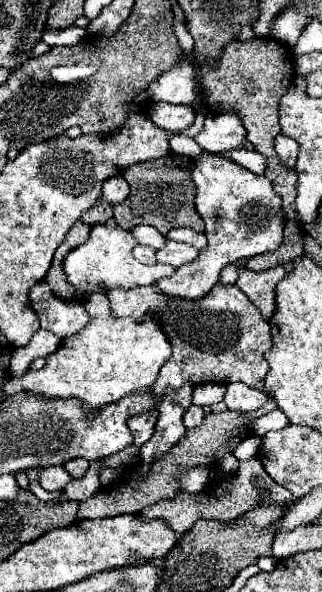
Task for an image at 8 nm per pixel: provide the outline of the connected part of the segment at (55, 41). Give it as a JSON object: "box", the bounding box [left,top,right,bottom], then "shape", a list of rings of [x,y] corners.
{"box":[41,26,87,46],"shape":[[[69,26],[69,28],[63,28],[63,30],[57,30],[57,32],[51,32],[51,30],[45,30],[41,40],[49,46],[73,46],[77,42],[81,42],[83,38],[87,36],[87,30],[81,30],[77,26]]]}

